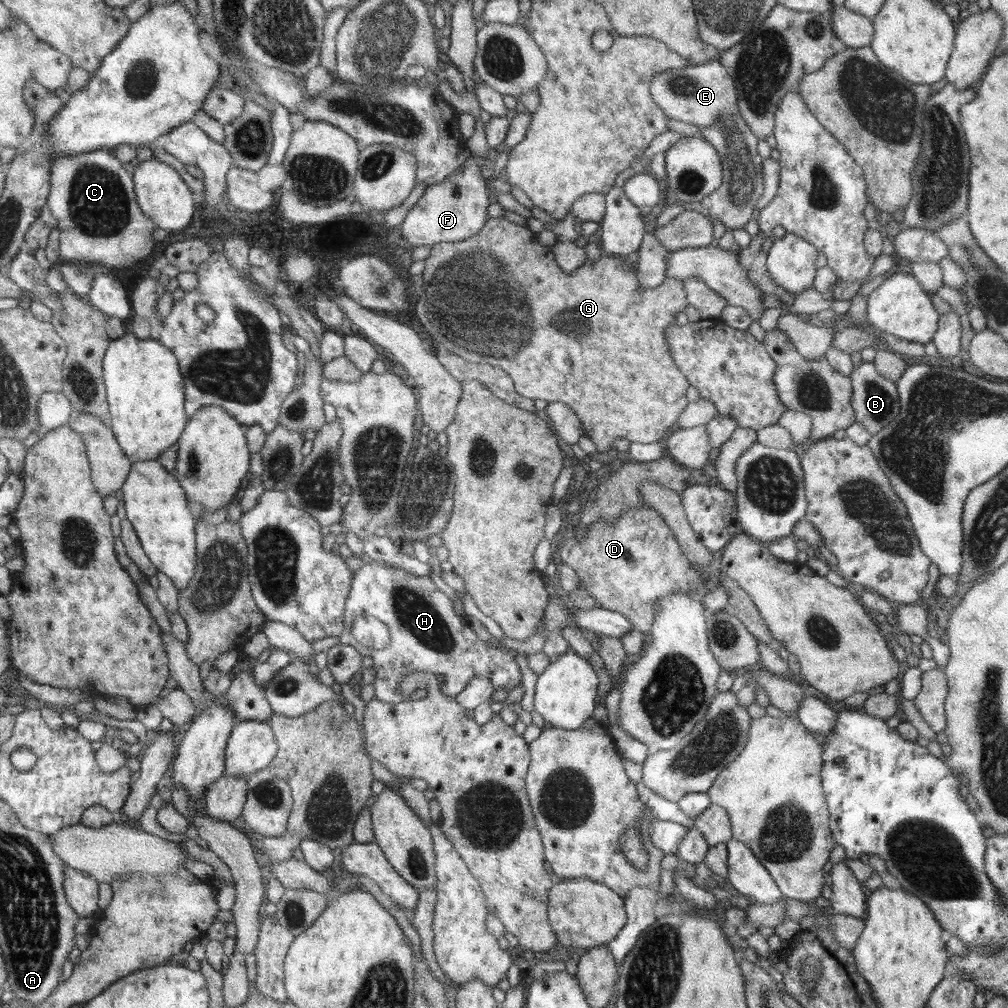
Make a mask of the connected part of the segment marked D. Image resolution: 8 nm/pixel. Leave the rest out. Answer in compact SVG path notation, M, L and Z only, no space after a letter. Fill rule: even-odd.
M650 507L620 514L620 518L614 524L596 522L592 524L592 528L588 528L582 540L576 540L569 532L566 532L557 542L556 547L560 552L562 563L569 565L576 572L579 582L585 586L598 608L627 616L634 630L644 634L652 628L652 621L655 620L655 606L662 597L672 593L690 593L694 588L703 586L708 588L710 585L709 580L703 579L704 576L694 569L678 548L674 534L662 520L662 515Z

